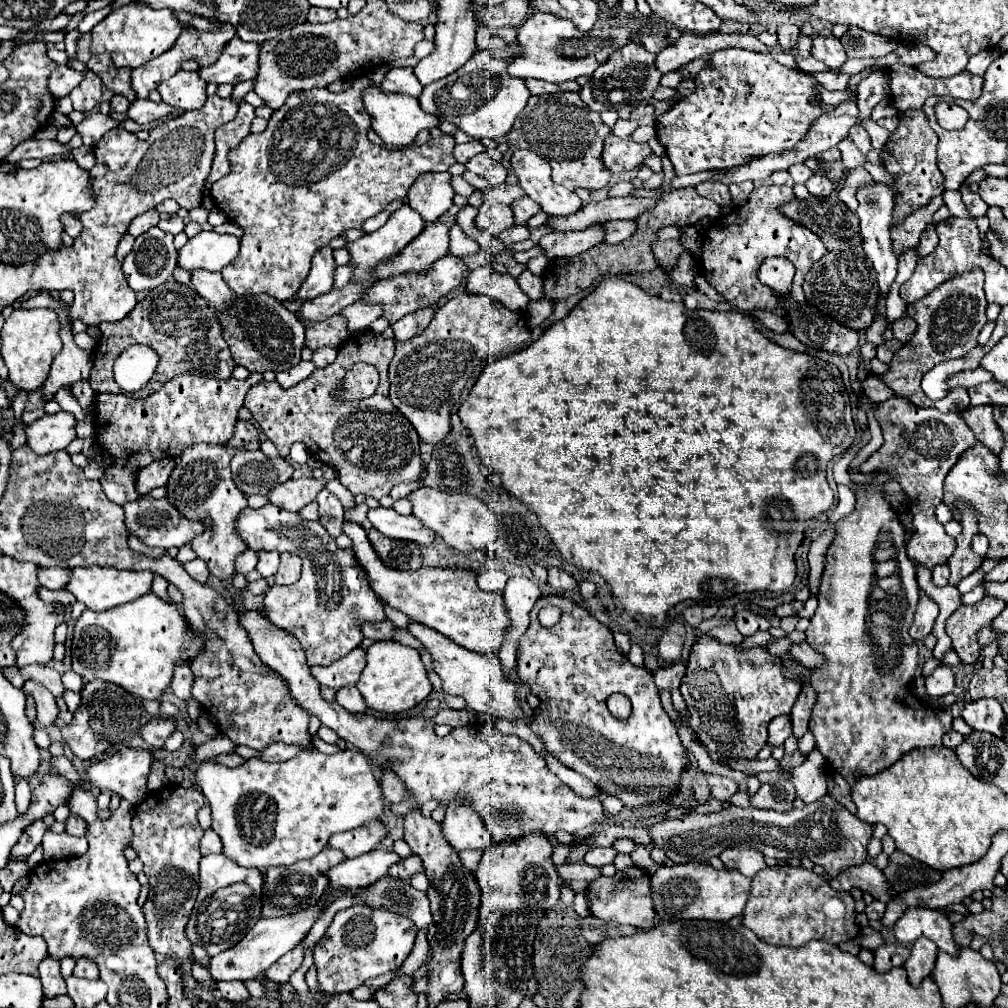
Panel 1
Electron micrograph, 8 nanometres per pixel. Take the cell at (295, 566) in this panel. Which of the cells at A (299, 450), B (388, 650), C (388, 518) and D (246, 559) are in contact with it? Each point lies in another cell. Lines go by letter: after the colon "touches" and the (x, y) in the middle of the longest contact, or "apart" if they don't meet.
A: apart
B: apart
C: apart
D: apart

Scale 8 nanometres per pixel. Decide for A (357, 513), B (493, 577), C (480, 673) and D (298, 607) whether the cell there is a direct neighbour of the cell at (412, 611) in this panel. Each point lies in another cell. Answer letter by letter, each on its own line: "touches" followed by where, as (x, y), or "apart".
A: touches (357, 523)
B: touches (484, 589)
C: touches (451, 639)
D: touches (367, 576)

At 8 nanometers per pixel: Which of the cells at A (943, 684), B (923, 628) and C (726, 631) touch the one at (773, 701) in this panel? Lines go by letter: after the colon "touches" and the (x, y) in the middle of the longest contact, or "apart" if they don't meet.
A: apart
B: apart
C: touches (721, 641)

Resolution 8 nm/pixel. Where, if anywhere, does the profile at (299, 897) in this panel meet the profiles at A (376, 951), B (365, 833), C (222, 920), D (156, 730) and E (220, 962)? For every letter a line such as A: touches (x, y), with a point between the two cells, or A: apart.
A: apart
B: touches (337, 850)
C: touches (260, 894)
D: apart
E: touches (293, 913)

